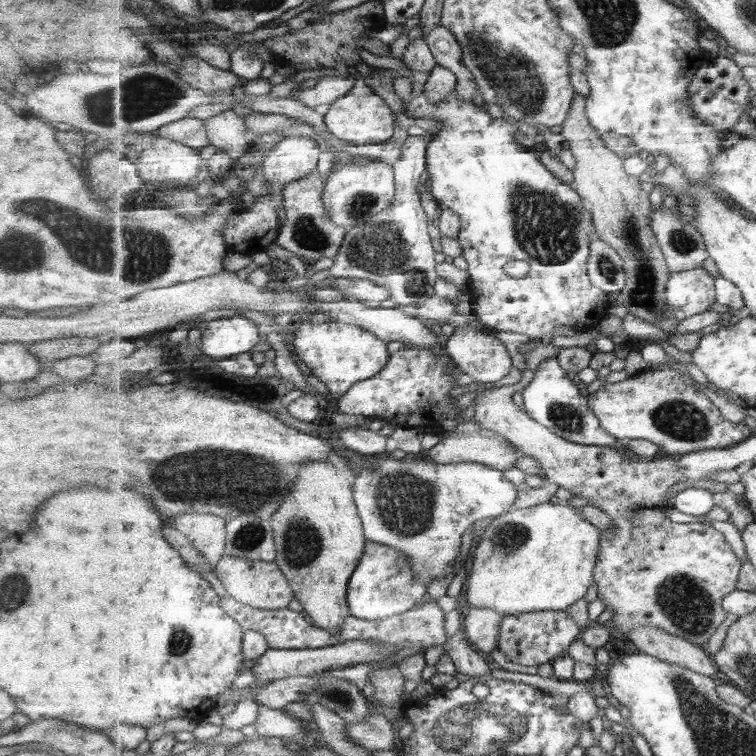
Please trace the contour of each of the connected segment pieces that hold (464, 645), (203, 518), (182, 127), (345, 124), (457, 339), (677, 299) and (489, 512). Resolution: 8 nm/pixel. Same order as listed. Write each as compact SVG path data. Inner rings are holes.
M462 627L449 637L444 647L444 654L457 669L460 678L491 679L491 666L477 652L471 639L467 637L467 629Z
M189 512L175 517L175 529L185 535L199 554L205 558L211 570L224 557L228 522L213 514Z
M187 117L177 122L171 122L171 124L157 129L153 134L175 142L186 143L187 146L196 149L211 144L211 140L207 136L207 124L205 124L205 120L199 118Z
M357 76L355 88L334 102L324 115L327 128L341 140L353 144L381 144L393 140L396 114L382 95L375 94L362 76Z
M468 324L456 327L455 332L447 338L444 346L447 354L463 373L480 383L499 382L507 374L513 373L515 369L506 345L499 338L493 334L486 334L483 330L475 330L473 326Z
M703 268L671 274L667 283L667 318L684 321L707 312L716 300L716 279Z
M388 455L374 458L373 462L371 470L361 469L354 482L354 498L366 537L407 554L407 562L411 562L415 574L425 586L443 580L453 572L463 544L463 534L471 526L511 511L515 508L515 501L519 500L517 484L507 480L502 470L482 463L439 464L411 456L397 460Z

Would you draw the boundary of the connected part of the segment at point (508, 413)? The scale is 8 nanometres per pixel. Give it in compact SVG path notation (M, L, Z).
M524 382L503 385L499 388L483 388L474 394L474 422L483 429L502 435L508 439L523 455L532 457L543 469L544 477L559 487L569 489L573 496L584 498L607 514L613 526L602 532L599 548L598 565L595 567L597 596L605 602L607 610L613 613L613 632L622 632L629 638L631 629L637 625L657 625L659 629L671 635L685 638L697 645L706 646L717 628L725 622L727 611L723 608L723 598L738 589L742 563L731 544L725 540L723 532L715 530L711 524L675 524L667 518L665 509L670 502L665 502L667 492L687 476L678 468L675 458L659 455L647 460L638 456L638 460L625 456L623 451L609 446L584 446L569 442L553 430L536 422L513 402L513 396L524 388Z

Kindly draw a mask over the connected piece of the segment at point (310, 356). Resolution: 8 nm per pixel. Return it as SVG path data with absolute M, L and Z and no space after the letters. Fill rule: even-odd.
M335 319L322 324L299 322L294 334L289 338L294 355L304 362L313 376L325 383L330 396L335 399L341 399L355 384L382 373L390 361L387 341L359 325L342 323Z

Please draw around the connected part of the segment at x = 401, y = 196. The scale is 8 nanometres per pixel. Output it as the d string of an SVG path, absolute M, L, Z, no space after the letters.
M408 136L402 144L403 153L401 159L392 164L396 176L396 197L387 213L371 217L365 224L355 226L348 230L346 239L339 249L334 263L329 268L329 276L332 278L361 278L373 281L377 285L389 289L389 299L395 304L410 305L423 299L429 299L435 295L435 283L440 278L437 274L437 260L435 260L435 248L433 240L427 230L427 216L421 206L419 190L427 175L427 138L424 136Z

